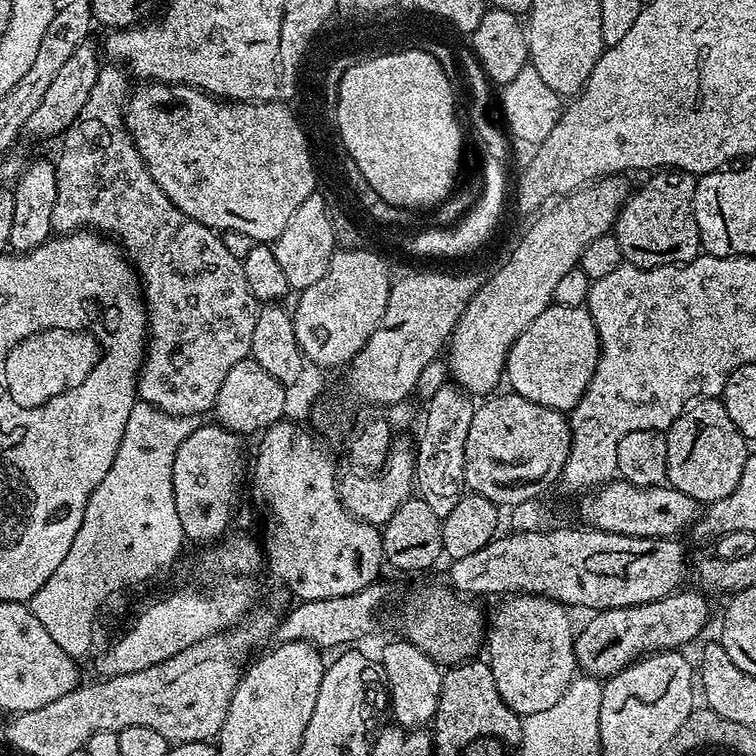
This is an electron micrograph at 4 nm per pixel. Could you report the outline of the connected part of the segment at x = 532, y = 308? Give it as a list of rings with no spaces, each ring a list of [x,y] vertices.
[[[620,174],[594,180],[545,207],[525,230],[508,261],[489,280],[481,283],[462,318],[458,318],[452,339],[446,345],[451,379],[465,392],[488,394],[499,380],[501,383],[505,379],[508,355],[514,342],[538,314],[552,307],[556,283],[579,265],[582,250],[586,250],[594,238],[613,231],[616,216],[630,195],[630,187],[624,180],[627,179]]]

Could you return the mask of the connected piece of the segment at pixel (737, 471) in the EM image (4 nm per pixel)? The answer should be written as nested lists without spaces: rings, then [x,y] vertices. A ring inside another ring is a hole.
[[[700,398],[685,408],[666,430],[667,483],[682,494],[690,494],[701,505],[713,504],[718,498],[726,498],[738,486],[746,458],[750,451],[749,441],[730,422],[726,406],[720,398]]]

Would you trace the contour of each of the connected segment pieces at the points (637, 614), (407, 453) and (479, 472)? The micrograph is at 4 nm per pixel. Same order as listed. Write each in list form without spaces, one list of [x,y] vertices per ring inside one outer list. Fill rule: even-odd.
[[[677,590],[671,596],[638,606],[606,608],[595,613],[584,629],[575,633],[576,663],[581,673],[607,678],[621,672],[627,664],[653,652],[683,649],[708,624],[709,597],[703,591]]]
[[[397,435],[392,442],[392,449],[388,451],[388,461],[375,474],[361,474],[356,470],[339,477],[336,489],[340,495],[342,506],[354,518],[367,524],[383,526],[392,517],[394,510],[402,506],[414,492],[416,483],[416,450],[411,439]]]
[[[511,390],[505,393],[505,396],[489,395],[485,399],[489,400],[477,407],[470,422],[470,434],[466,434],[464,482],[468,492],[476,492],[480,496],[490,498],[490,502],[498,506],[513,506],[537,499],[541,495],[539,492],[551,480],[557,481],[561,477],[572,445],[572,425],[563,412],[538,406],[538,402],[530,402],[530,398],[522,398]]]

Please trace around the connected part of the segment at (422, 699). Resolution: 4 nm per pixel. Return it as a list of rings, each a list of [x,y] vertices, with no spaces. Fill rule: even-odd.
[[[403,638],[386,645],[378,655],[378,663],[384,669],[384,680],[390,697],[390,716],[396,719],[393,721],[409,730],[427,725],[438,710],[438,694],[442,690],[444,677],[441,665]]]

